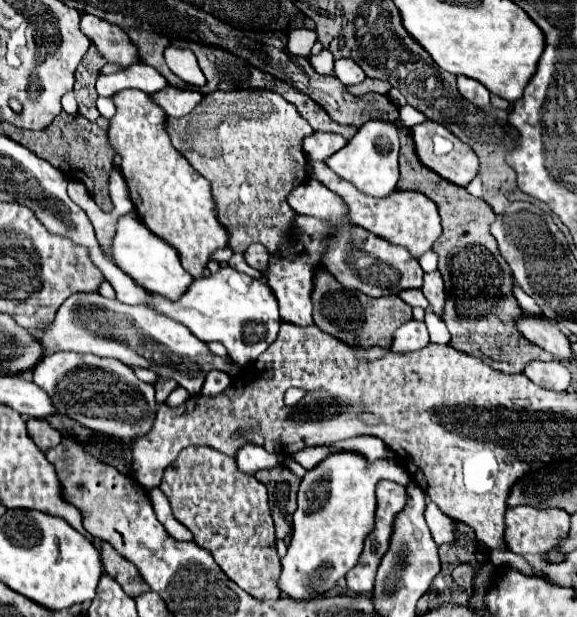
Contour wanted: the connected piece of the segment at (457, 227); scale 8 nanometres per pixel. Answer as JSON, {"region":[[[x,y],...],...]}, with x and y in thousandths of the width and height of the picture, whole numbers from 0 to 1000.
{"region":[[[693,207],[693,292],[690,308],[731,311],[749,327],[756,327],[764,352],[768,378],[749,400],[759,412],[759,438],[773,460],[773,496],[766,519],[773,522],[783,551],[780,561],[804,567],[808,574],[839,580],[853,596],[867,603],[905,603],[922,583],[957,583],[950,571],[929,558],[908,551],[898,538],[898,522],[908,515],[908,502],[887,476],[891,451],[880,425],[870,418],[863,392],[849,379],[849,366],[860,357],[860,344],[832,321],[825,344],[821,318],[790,301],[745,272],[738,272],[718,240],[718,224],[711,207]]]}

